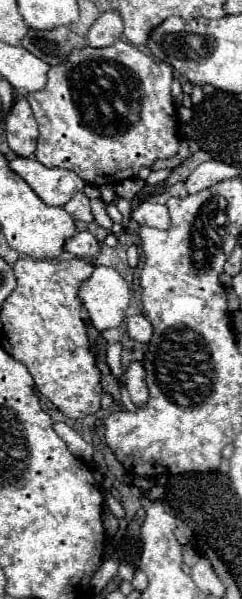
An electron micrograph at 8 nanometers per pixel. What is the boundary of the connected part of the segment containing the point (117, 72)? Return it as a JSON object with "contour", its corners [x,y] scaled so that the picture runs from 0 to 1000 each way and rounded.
{"contour":[[[483,67],[442,80],[310,80],[277,100],[202,114],[194,144],[112,160],[161,207],[145,264],[202,280],[277,280],[384,311],[475,311],[525,297],[566,297],[591,277],[624,277],[657,264],[731,257],[740,230],[707,137],[715,114],[698,107],[649,104],[632,93],[517,67]]]}

